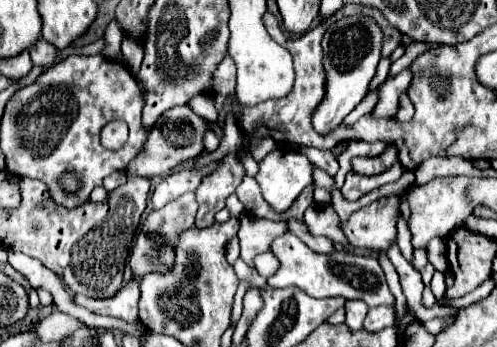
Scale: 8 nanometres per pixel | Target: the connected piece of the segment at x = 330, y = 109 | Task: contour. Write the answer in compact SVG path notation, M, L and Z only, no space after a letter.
M349 16L331 24L323 36L323 66L327 70L327 94L313 114L313 126L319 134L337 128L343 118L365 98L381 60L383 30L369 16Z

